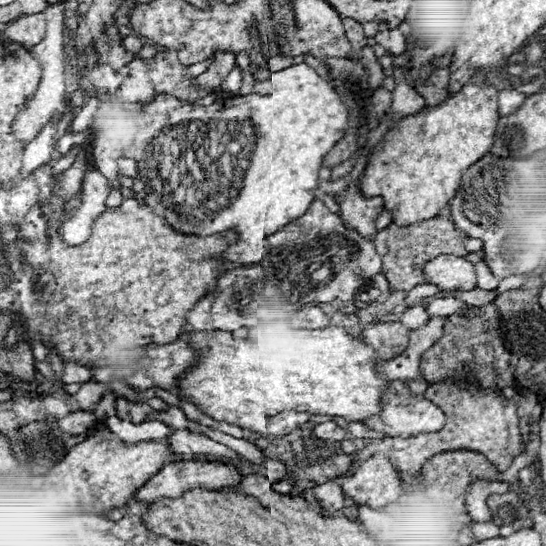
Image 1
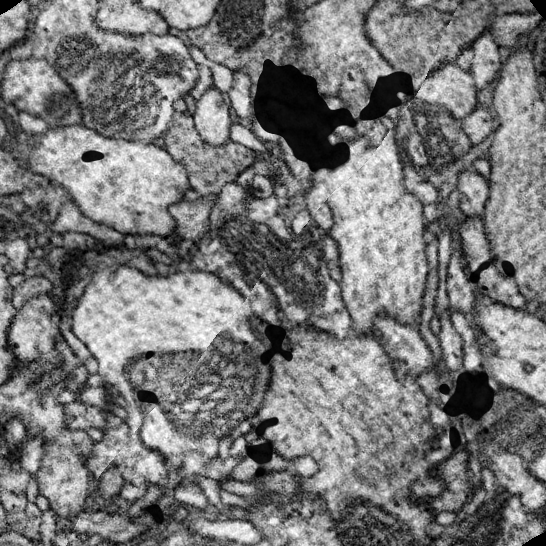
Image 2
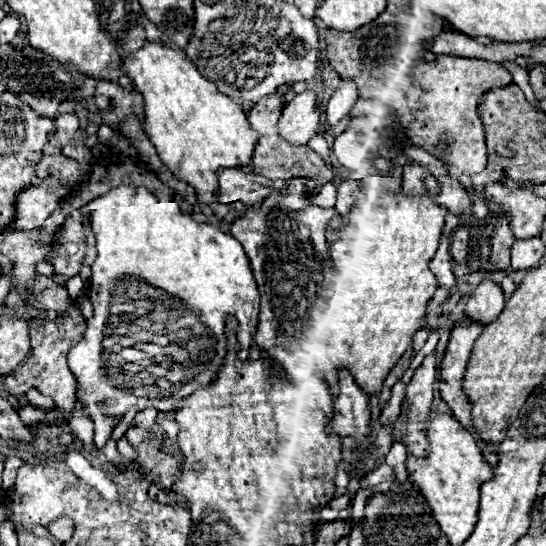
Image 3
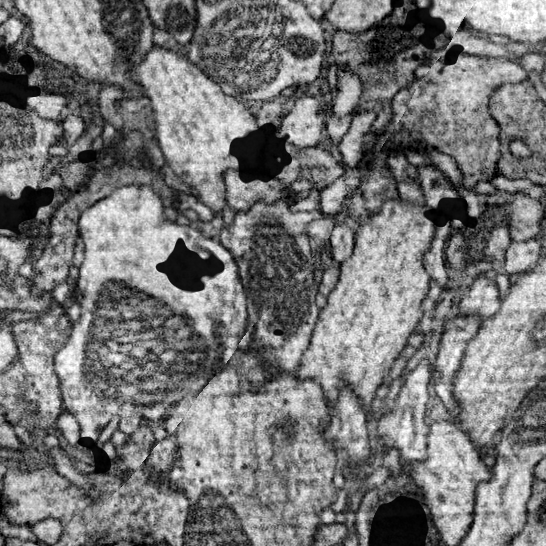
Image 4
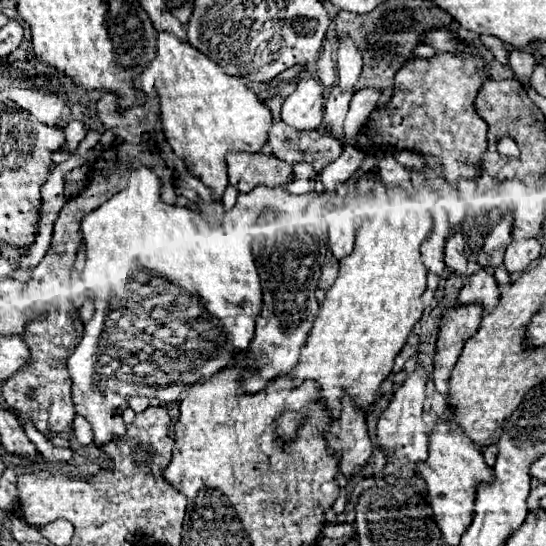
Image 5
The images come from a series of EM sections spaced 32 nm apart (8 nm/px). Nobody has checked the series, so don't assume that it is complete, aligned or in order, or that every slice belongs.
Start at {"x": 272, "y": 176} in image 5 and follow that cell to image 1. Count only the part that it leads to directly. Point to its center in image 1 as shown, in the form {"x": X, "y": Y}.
{"x": 359, "y": 214}

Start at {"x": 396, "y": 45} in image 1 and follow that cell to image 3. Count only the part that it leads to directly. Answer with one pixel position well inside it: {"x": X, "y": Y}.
{"x": 68, "y": 125}

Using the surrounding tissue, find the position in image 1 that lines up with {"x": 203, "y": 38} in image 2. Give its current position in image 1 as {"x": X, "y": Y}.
{"x": 523, "y": 294}

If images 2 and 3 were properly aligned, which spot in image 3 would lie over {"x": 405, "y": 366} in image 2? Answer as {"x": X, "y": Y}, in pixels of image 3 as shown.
{"x": 338, "y": 418}

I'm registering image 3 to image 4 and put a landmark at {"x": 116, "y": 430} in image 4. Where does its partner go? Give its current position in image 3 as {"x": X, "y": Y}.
{"x": 130, "y": 427}

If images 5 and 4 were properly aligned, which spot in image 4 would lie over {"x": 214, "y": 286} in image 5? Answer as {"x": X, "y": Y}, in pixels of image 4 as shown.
{"x": 201, "y": 308}

